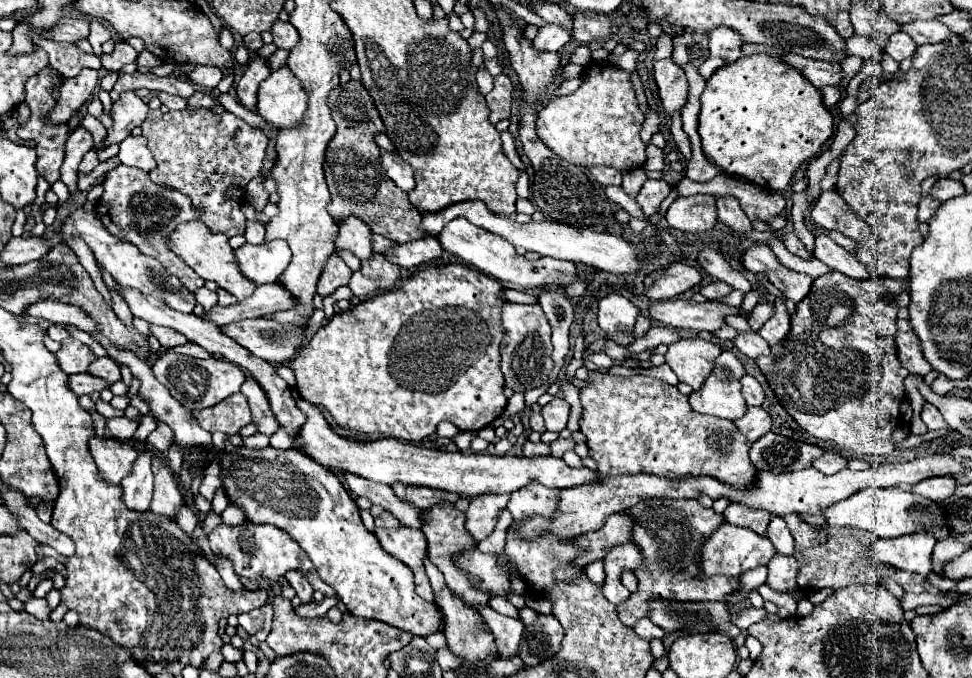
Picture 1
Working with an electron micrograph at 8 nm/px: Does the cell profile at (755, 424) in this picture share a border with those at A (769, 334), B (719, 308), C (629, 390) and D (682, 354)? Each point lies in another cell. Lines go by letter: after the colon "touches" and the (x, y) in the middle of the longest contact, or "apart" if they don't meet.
A: apart
B: apart
C: touches (742, 433)
D: apart

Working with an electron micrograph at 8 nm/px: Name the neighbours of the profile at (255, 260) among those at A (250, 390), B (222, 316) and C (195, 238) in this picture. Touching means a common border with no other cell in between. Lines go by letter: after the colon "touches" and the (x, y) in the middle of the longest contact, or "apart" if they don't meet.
A: apart
B: touches (267, 282)
C: touches (243, 272)

